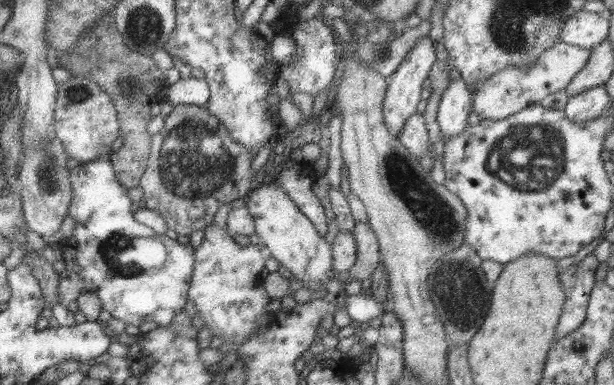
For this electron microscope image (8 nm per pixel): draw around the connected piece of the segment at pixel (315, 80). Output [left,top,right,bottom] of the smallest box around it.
[277,16,342,97]

